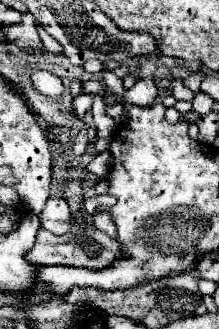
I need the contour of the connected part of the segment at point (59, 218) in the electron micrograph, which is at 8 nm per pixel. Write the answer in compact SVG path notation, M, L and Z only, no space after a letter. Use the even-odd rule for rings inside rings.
M48 199L44 211L40 213L40 223L54 235L64 235L72 229L72 213L66 199Z

